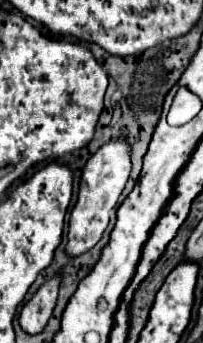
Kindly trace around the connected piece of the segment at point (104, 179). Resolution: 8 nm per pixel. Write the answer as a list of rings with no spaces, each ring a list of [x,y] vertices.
[[[124,136],[110,140],[106,146],[102,146],[86,162],[84,172],[82,172],[82,180],[80,180],[80,188],[78,188],[78,200],[76,200],[72,214],[70,214],[72,226],[68,228],[66,252],[72,258],[90,250],[102,238],[102,234],[110,222],[110,212],[118,204],[118,198],[126,186],[128,176],[130,176],[130,150],[126,148]]]

